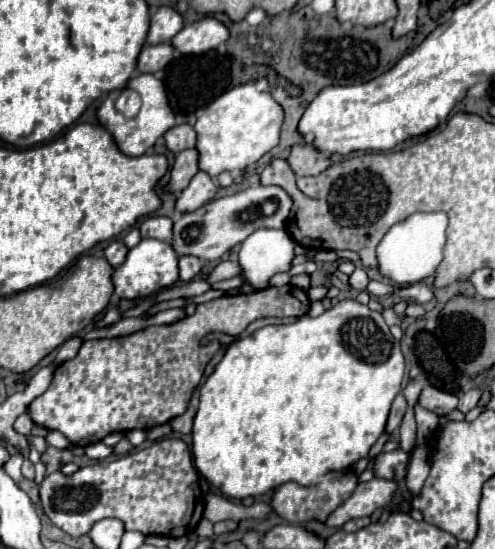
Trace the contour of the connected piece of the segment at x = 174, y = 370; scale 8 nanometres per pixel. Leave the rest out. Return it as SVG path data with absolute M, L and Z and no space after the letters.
M293 285L285 287L267 287L253 293L241 293L241 295L223 295L219 299L201 303L195 311L195 315L185 317L171 325L151 325L145 327L133 335L115 337L115 339L91 339L85 341L77 353L77 357L61 363L55 373L49 389L39 395L31 405L29 413L33 417L33 423L61 431L71 445L87 447L91 443L101 441L109 433L125 433L131 429L151 429L163 423L169 423L171 419L183 415L187 411L187 405L191 401L191 395L195 387L199 385L203 371L207 363L213 359L213 355L219 351L219 343L213 345L201 345L201 339L207 333L231 333L239 335L247 329L249 323L263 317L301 317L309 309L309 297L305 291Z

